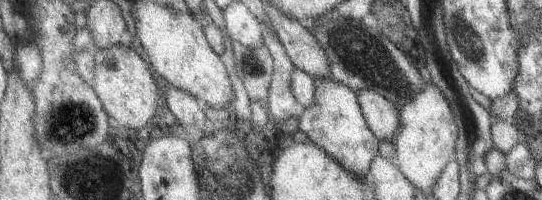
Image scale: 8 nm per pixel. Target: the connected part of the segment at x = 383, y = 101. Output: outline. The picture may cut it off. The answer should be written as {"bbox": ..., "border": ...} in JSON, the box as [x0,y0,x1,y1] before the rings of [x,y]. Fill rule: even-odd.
{"bbox":[357,89,400,141],"border":[[[360,89],[357,94],[364,120],[379,141],[390,141],[400,128],[399,110],[391,100],[375,90]]]}

